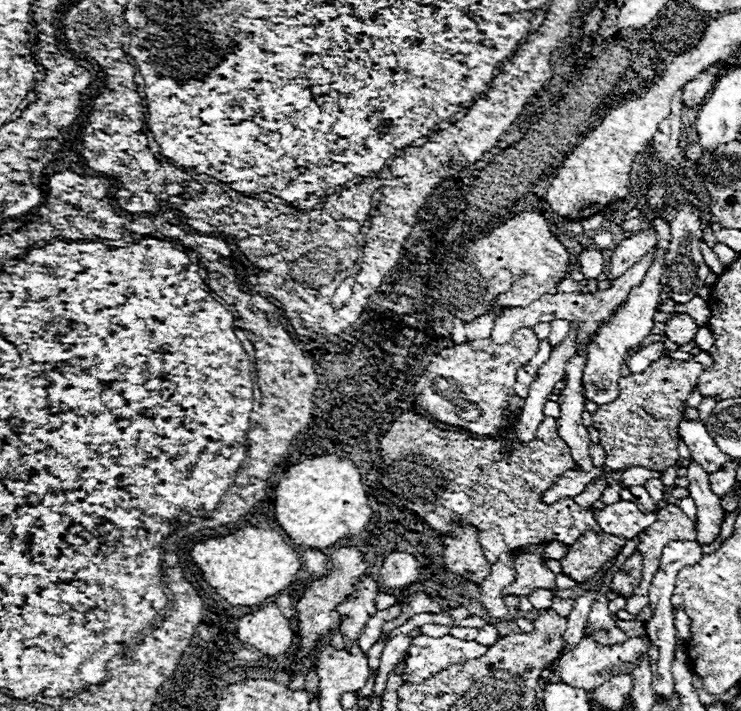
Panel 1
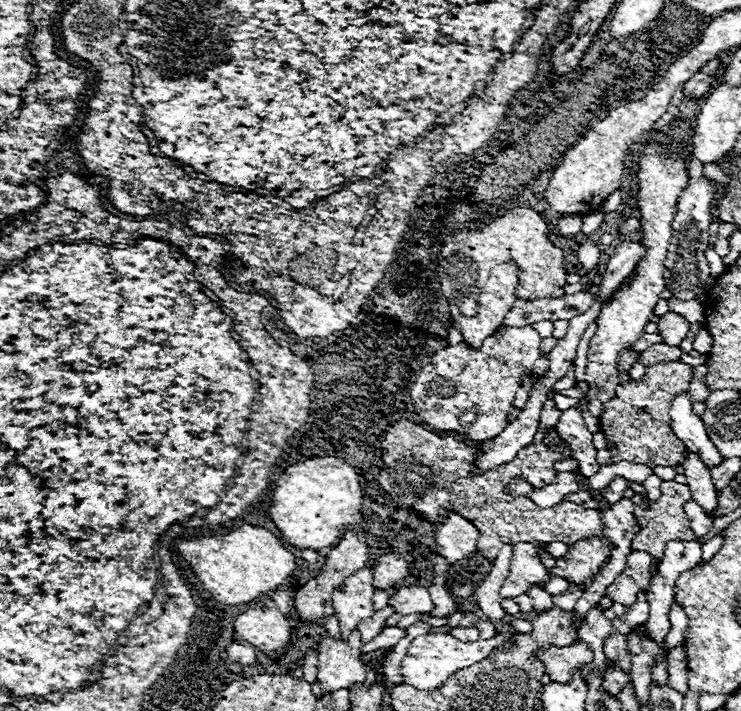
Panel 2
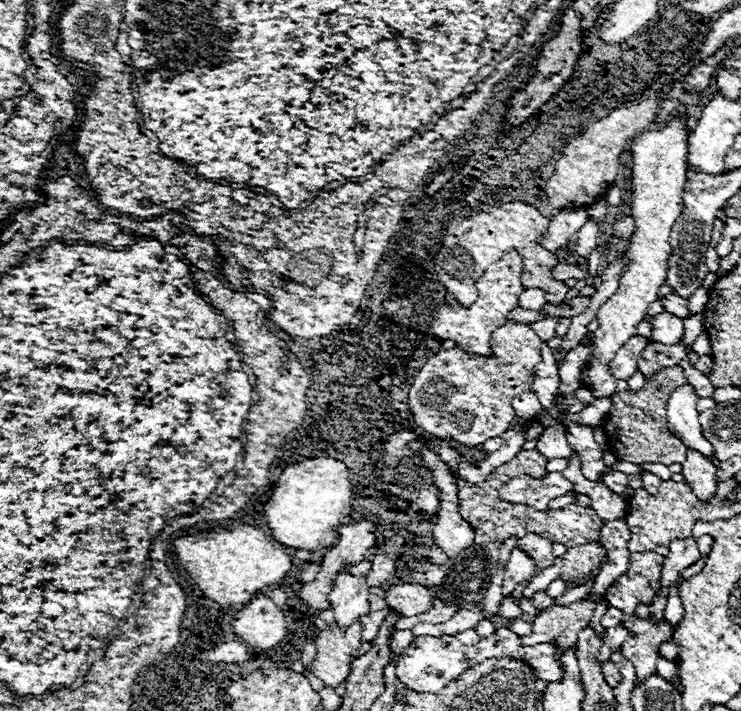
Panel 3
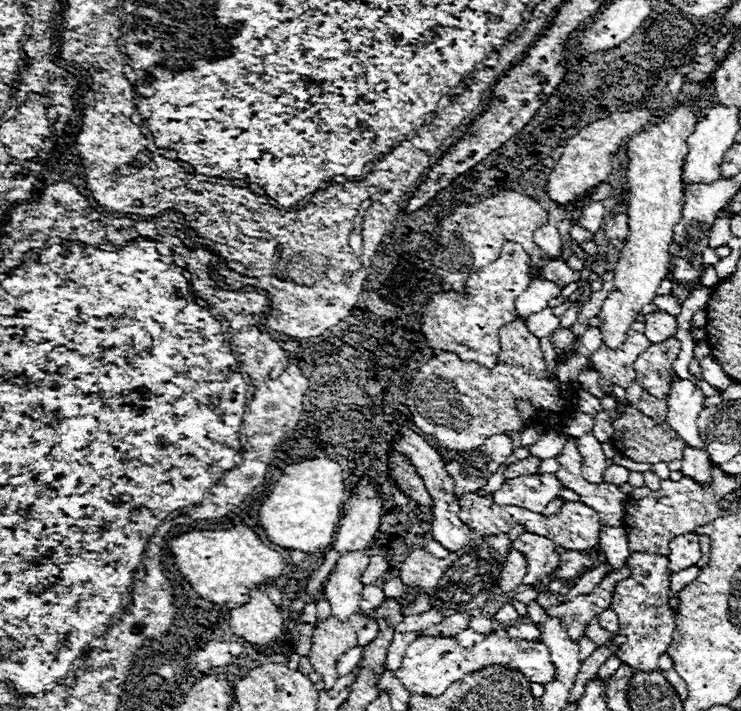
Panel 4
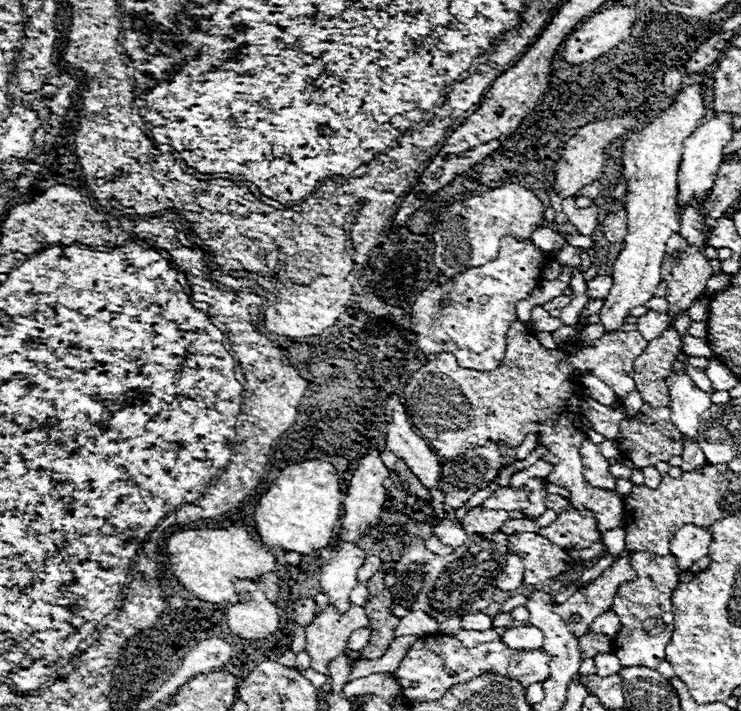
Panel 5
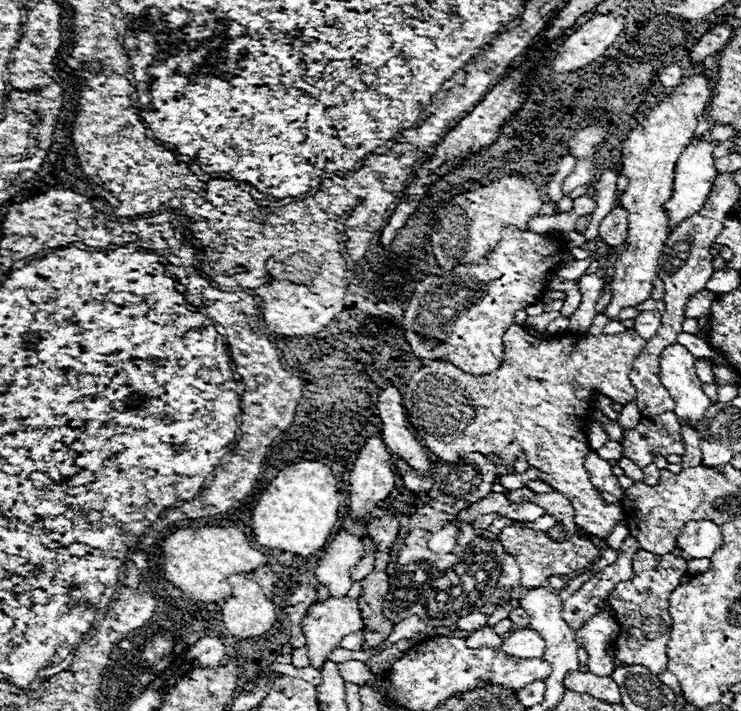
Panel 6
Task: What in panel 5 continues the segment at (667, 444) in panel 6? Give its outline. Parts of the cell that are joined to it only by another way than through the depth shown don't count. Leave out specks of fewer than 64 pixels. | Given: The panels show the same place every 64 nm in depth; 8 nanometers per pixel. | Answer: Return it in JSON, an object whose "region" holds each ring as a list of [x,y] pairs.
{"region":[[[646,404],[640,408],[636,418],[623,419],[620,421],[620,436],[618,446],[624,458],[628,458],[638,468],[654,466],[658,460],[668,462],[672,456],[682,456],[682,434],[678,428],[670,422],[670,408],[648,408]]]}

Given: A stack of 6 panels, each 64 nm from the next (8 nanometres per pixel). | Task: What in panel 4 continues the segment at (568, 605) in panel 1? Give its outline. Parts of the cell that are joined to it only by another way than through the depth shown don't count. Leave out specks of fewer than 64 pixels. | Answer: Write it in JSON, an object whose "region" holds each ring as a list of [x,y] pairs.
{"region":[[[602,562],[600,566],[584,572],[584,574],[576,580],[576,584],[566,592],[564,600],[572,600],[572,598],[576,598],[580,592],[592,592],[592,588],[606,576],[606,572],[608,572],[608,564],[606,564],[606,562]]]}

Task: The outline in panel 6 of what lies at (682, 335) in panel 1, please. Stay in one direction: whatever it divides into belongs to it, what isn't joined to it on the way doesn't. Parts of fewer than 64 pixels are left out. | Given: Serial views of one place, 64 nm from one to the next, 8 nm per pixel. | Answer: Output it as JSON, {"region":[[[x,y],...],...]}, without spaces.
{"region":[[[652,310],[640,312],[640,314],[634,318],[634,330],[636,330],[642,338],[650,340],[650,338],[658,332],[658,328],[660,328],[660,324],[662,324],[660,318],[662,318],[660,312],[652,312]]]}

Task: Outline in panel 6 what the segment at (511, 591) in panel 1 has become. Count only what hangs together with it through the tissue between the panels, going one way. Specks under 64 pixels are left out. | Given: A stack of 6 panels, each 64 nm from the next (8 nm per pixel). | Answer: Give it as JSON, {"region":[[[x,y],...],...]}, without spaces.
{"region":[[[504,554],[502,574],[500,574],[500,578],[498,578],[498,586],[502,586],[502,588],[514,588],[514,586],[518,586],[518,582],[520,582],[518,562],[516,562],[514,556]]]}

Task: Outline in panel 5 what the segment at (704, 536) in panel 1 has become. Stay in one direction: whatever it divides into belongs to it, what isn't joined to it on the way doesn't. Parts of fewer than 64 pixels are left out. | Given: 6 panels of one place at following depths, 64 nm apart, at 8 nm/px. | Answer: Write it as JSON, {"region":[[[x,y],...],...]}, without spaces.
{"region":[[[684,436],[684,452],[682,452],[682,470],[694,470],[698,466],[704,466],[706,460],[704,460],[704,452],[700,450],[698,442],[696,440],[690,440],[688,436]]]}

